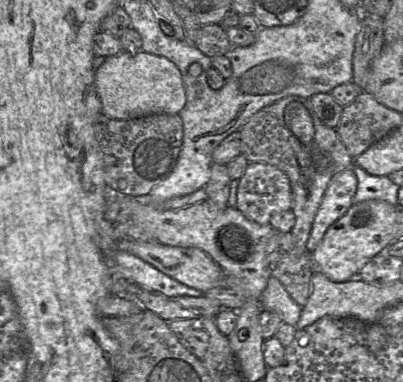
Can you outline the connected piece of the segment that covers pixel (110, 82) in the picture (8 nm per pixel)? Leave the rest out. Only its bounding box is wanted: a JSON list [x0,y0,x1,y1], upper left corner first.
[95,50,186,120]

